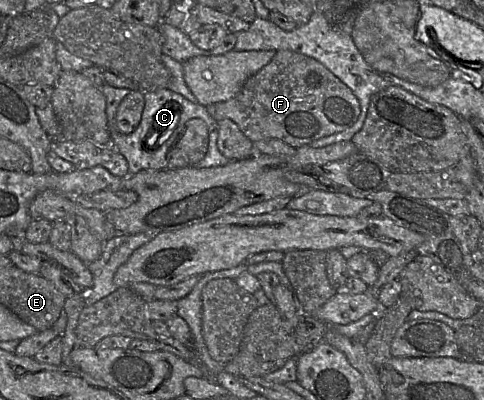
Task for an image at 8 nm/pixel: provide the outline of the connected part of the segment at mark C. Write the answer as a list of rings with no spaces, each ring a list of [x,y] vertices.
[[[107,84],[99,89],[101,89],[101,92],[106,97],[106,113],[111,145],[126,158],[130,175],[145,169],[166,169],[167,153],[179,141],[185,129],[186,122],[191,118],[203,119],[209,129],[208,151],[205,157],[195,164],[194,167],[208,168],[223,166],[230,162],[218,148],[218,122],[214,119],[208,107],[198,102],[191,102],[183,95],[169,88],[144,92],[145,105],[140,123],[132,133],[123,134],[118,130],[116,125],[116,112],[121,101],[129,95],[132,90],[129,88],[116,88]]]

